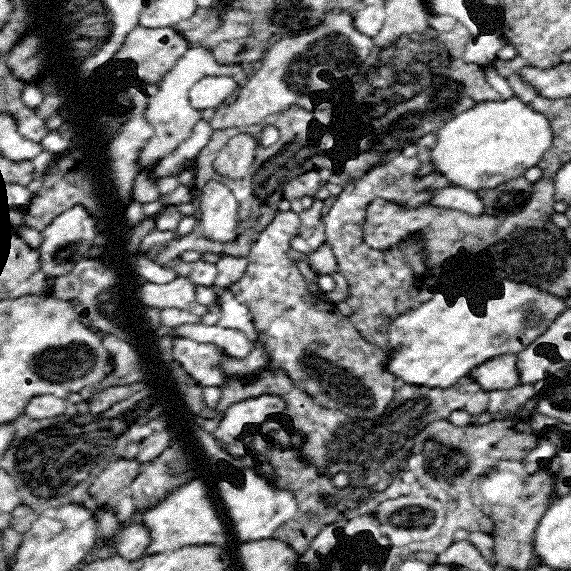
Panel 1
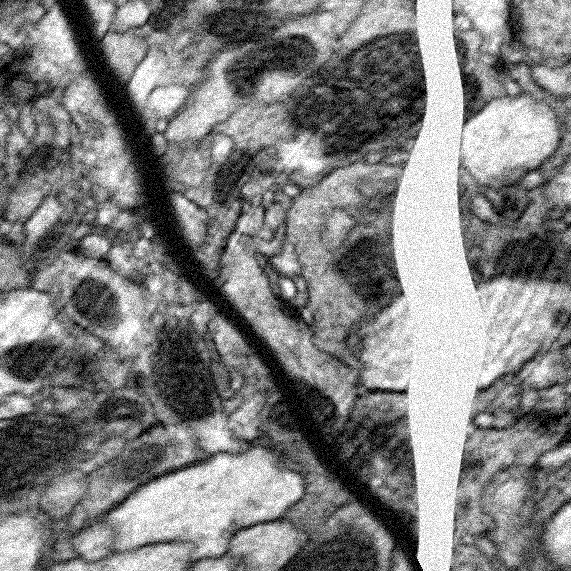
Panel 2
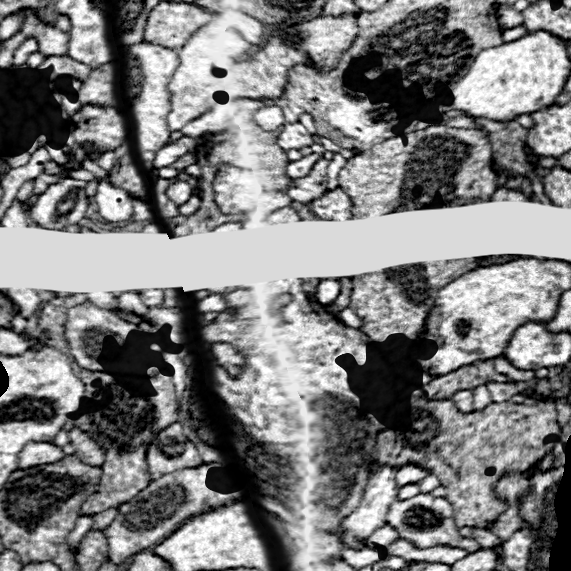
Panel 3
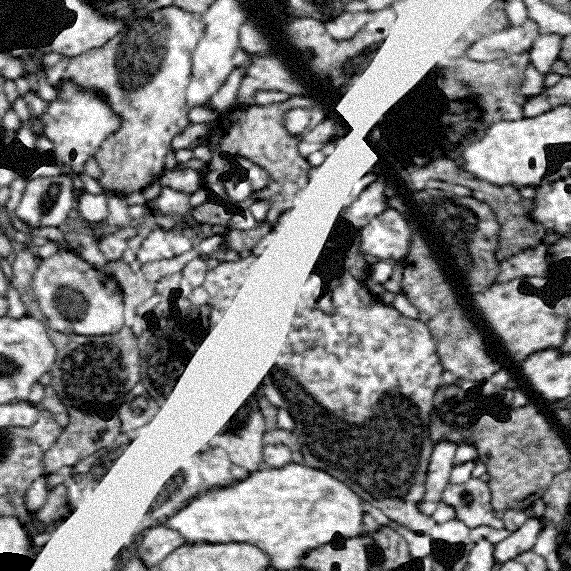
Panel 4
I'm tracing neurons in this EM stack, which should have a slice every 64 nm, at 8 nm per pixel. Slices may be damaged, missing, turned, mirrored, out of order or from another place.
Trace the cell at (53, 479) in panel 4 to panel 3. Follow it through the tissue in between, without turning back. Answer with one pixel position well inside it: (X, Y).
(101, 521)

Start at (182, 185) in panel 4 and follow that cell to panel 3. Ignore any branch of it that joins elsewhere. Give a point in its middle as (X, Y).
(180, 192)

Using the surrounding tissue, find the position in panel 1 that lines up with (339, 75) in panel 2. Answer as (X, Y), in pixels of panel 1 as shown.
(372, 73)

